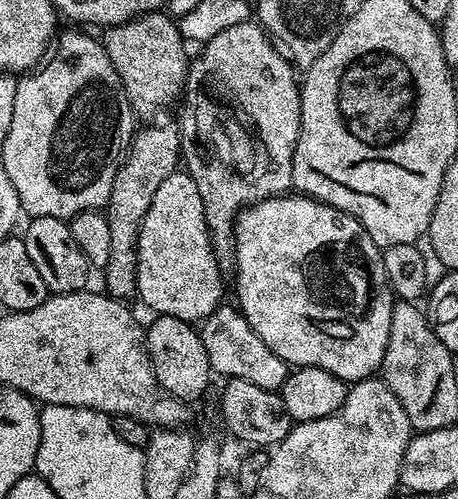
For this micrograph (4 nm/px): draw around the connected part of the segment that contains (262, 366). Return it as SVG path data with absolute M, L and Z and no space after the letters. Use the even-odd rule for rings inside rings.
M223 303L212 315L208 315L200 323L200 332L204 351L208 351L208 363L215 374L222 379L244 379L244 383L256 383L256 387L264 387L275 391L281 390L282 385L290 376L292 369L287 365L256 331L247 323L246 318L233 304Z

